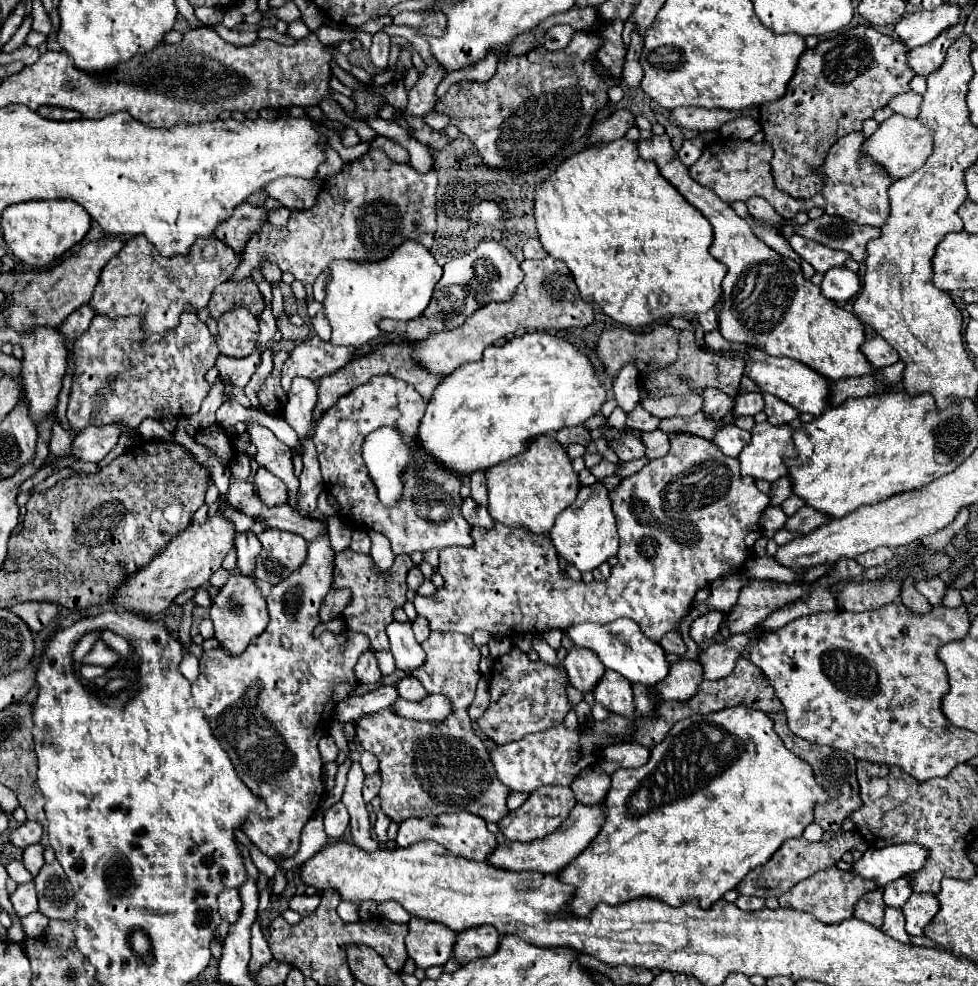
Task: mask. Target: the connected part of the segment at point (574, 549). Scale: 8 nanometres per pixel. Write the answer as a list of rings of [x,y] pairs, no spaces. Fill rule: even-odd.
[[[601,482],[581,486],[575,502],[569,508],[565,508],[555,520],[549,538],[553,540],[557,552],[565,558],[565,562],[575,564],[581,572],[589,572],[603,564],[607,558],[615,556],[619,550],[619,536],[607,488]]]

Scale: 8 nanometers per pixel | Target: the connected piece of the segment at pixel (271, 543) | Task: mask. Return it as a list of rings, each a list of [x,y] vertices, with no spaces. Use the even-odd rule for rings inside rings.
[[[267,530],[259,534],[259,540],[263,542],[263,548],[255,564],[255,580],[275,586],[293,570],[297,570],[305,560],[307,542],[297,534]]]

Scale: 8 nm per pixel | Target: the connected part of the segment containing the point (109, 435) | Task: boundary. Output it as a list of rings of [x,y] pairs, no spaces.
[[[119,424],[87,426],[81,432],[77,432],[77,438],[71,444],[71,454],[67,456],[85,462],[101,462],[117,444],[121,430],[123,428]]]

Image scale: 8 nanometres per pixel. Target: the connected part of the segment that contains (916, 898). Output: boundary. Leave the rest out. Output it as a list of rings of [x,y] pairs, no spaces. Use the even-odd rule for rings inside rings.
[[[911,894],[909,900],[903,904],[905,916],[905,930],[911,936],[923,936],[923,928],[933,920],[939,910],[939,902],[933,894]]]

